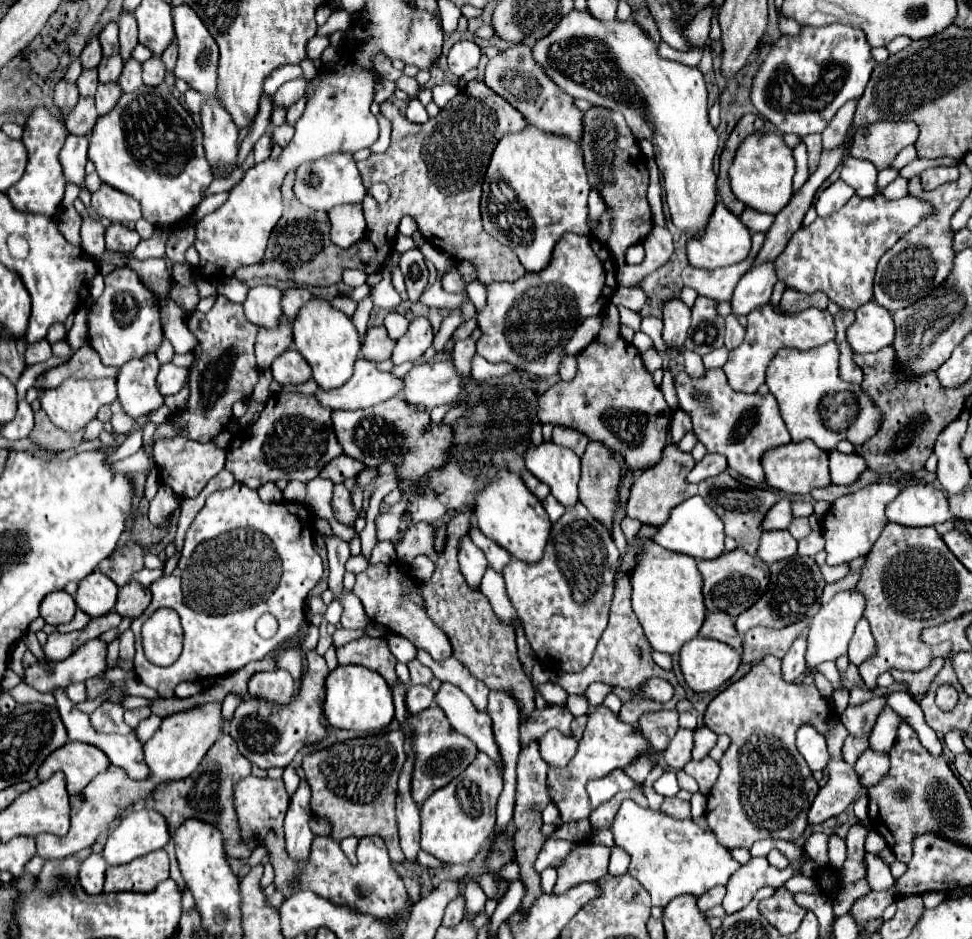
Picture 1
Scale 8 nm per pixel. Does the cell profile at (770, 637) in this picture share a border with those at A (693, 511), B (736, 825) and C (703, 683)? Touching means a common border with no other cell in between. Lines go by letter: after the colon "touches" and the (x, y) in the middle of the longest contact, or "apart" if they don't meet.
A: apart
B: touches (767, 656)
C: touches (741, 656)

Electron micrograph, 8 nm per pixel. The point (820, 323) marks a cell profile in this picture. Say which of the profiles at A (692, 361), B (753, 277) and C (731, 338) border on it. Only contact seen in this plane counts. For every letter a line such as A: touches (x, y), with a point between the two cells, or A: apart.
A: apart
B: touches (758, 306)
C: touches (742, 340)

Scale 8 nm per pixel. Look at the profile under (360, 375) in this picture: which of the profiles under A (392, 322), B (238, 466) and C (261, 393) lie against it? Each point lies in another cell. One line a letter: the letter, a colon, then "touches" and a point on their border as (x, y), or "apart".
A: apart
B: touches (322, 404)
C: apart

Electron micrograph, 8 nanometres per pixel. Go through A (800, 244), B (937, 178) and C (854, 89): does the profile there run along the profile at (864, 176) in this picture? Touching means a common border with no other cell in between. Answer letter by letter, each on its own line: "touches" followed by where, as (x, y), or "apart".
A: touches (866, 198)
B: apart
C: apart

